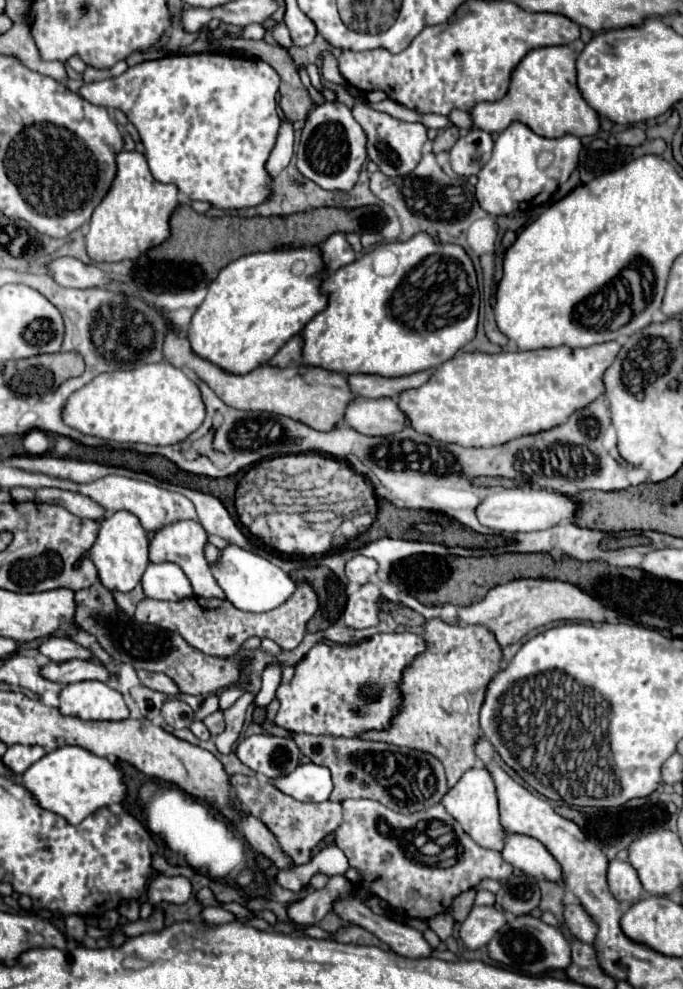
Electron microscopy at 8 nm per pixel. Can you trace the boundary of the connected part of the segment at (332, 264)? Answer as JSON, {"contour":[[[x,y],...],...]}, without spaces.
{"contour":[[[333,233],[323,245],[323,261],[325,261],[325,269],[329,269],[329,273],[337,271],[339,267],[345,267],[349,263],[355,261],[355,251],[353,247],[347,243],[345,233]]]}

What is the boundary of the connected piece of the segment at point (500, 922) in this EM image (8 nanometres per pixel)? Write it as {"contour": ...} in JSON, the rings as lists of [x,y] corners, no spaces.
{"contour":[[[473,907],[469,917],[461,923],[459,935],[465,947],[469,949],[481,949],[487,947],[489,939],[505,925],[503,911],[497,911],[495,907]]]}

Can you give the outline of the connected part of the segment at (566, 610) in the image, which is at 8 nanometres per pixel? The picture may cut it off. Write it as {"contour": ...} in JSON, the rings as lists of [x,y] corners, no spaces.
{"contour":[[[515,579],[503,585],[495,585],[487,591],[487,595],[469,607],[461,607],[457,611],[457,619],[463,625],[481,625],[491,631],[501,647],[511,645],[525,637],[529,631],[549,625],[553,621],[603,621],[605,607],[593,599],[591,595],[583,593],[579,587],[563,581],[549,581],[549,579]]]}

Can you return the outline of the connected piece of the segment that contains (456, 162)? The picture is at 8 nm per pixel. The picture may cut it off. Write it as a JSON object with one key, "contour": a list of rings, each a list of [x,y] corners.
{"contour":[[[473,127],[465,137],[459,137],[459,141],[449,151],[453,171],[463,177],[477,175],[481,167],[489,161],[491,149],[493,149],[491,135],[487,131]]]}

